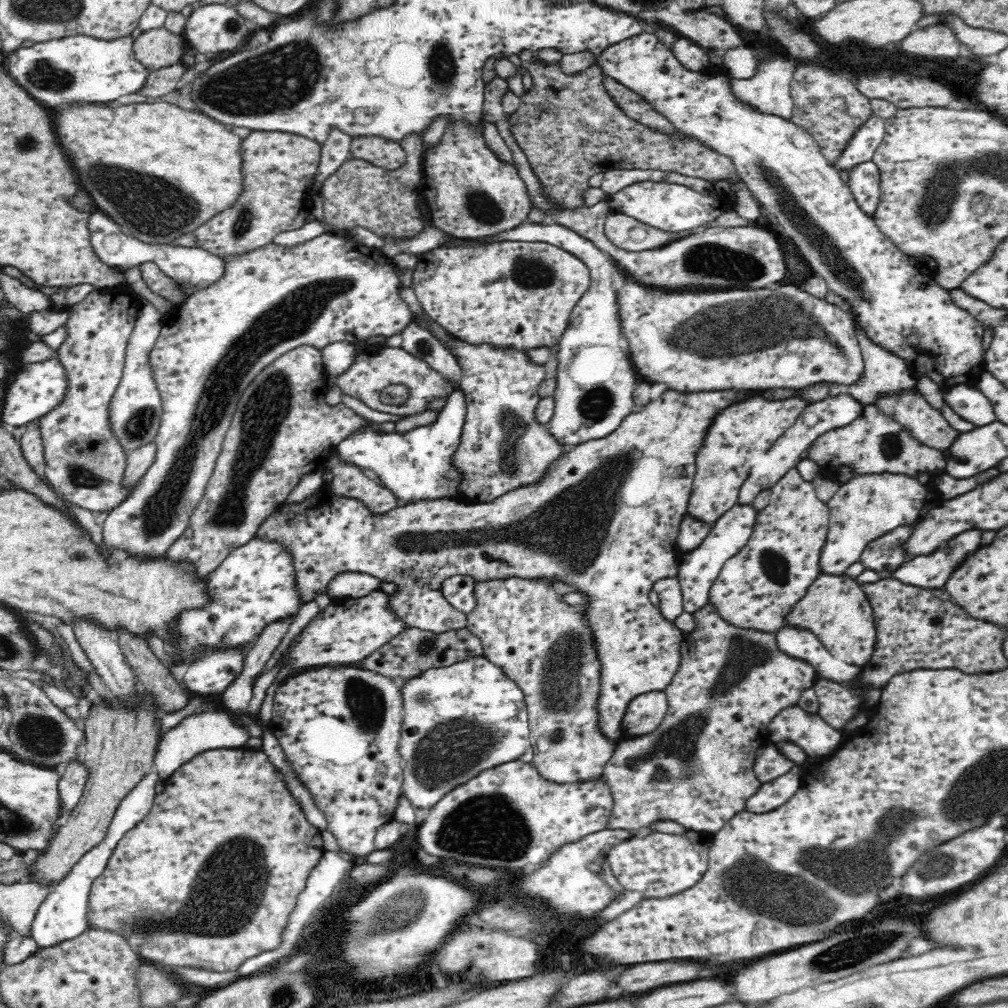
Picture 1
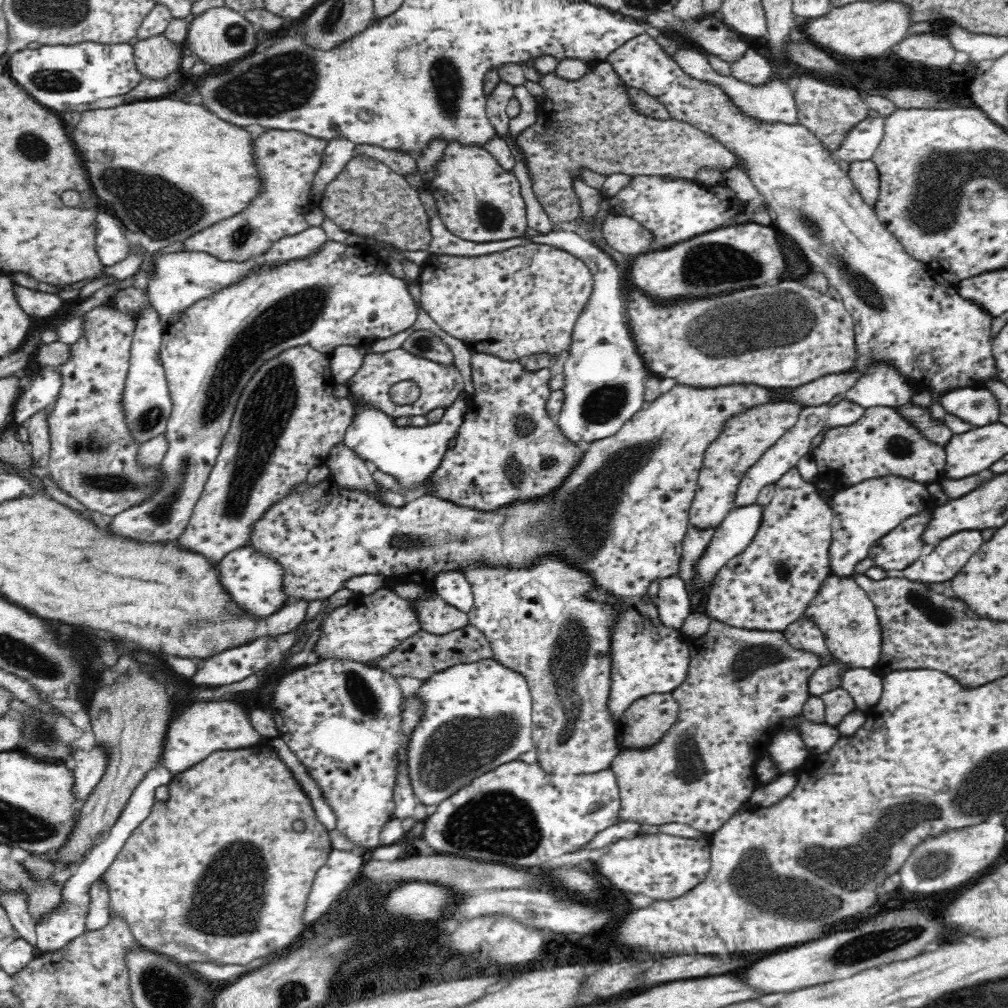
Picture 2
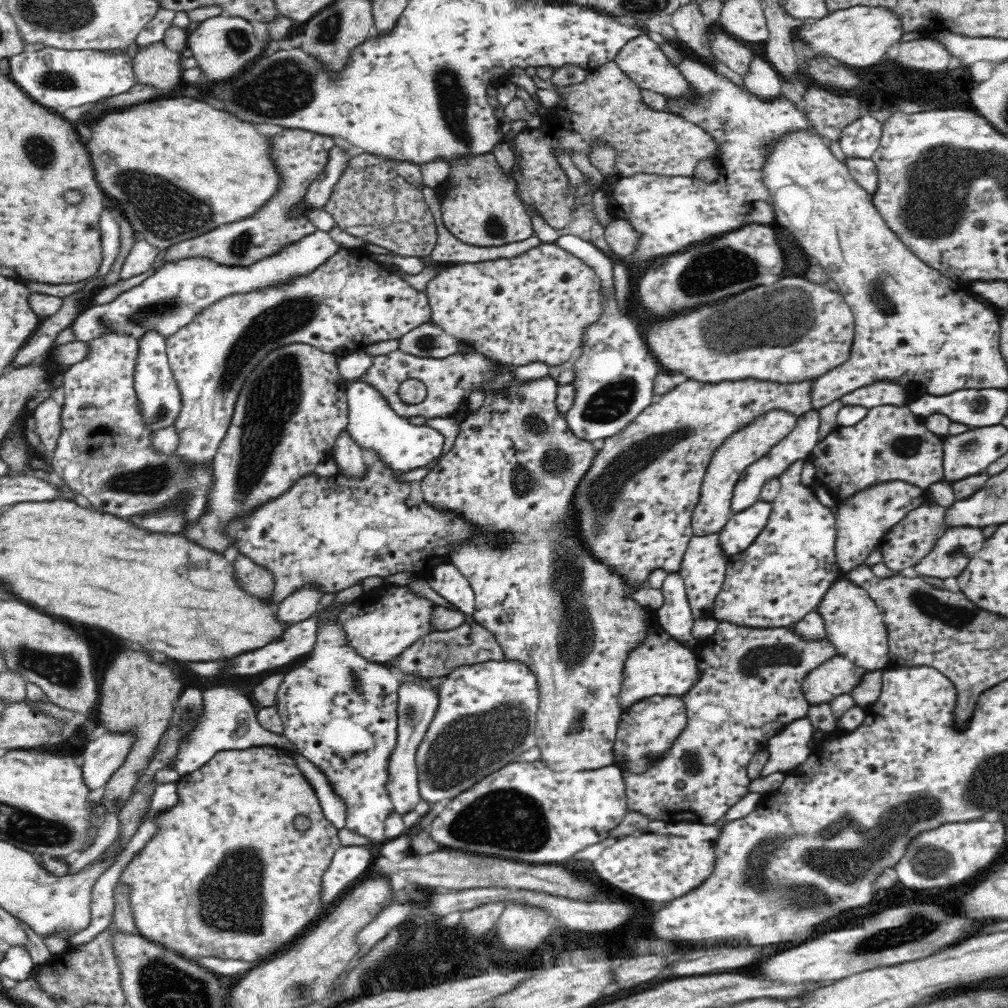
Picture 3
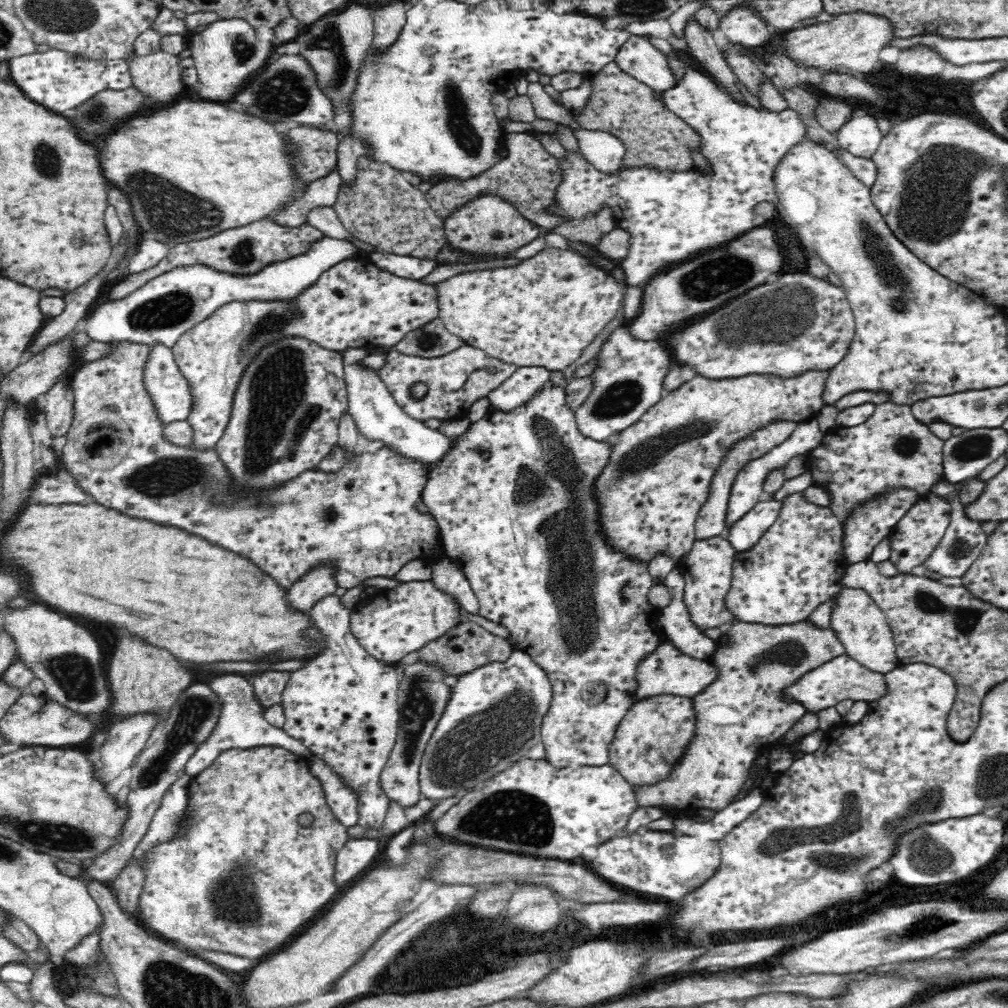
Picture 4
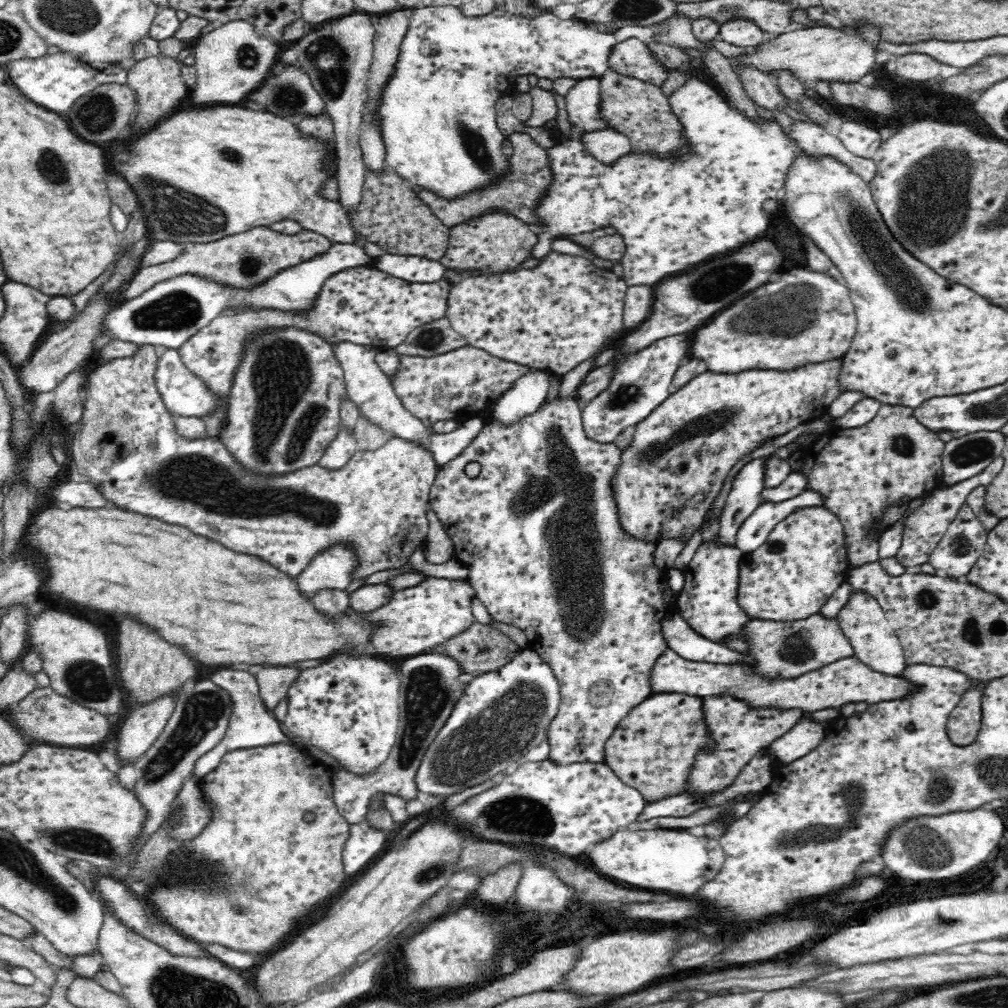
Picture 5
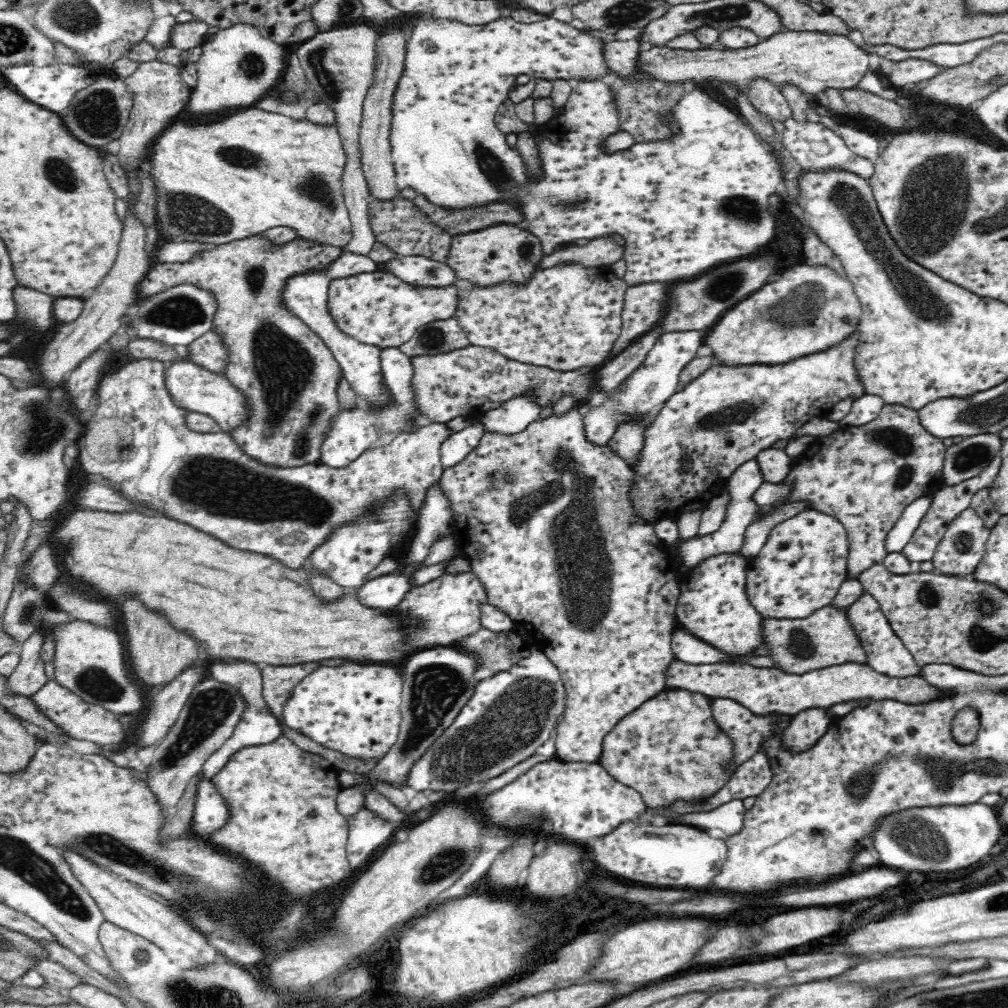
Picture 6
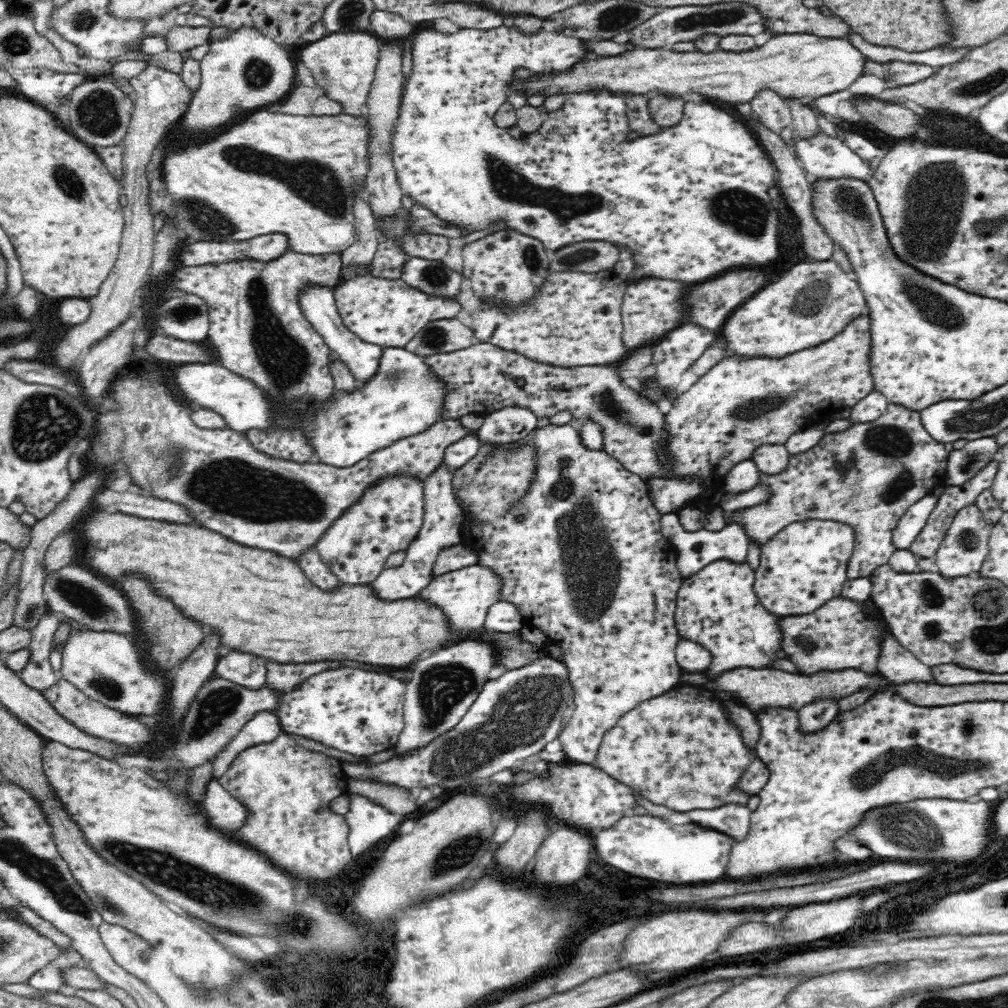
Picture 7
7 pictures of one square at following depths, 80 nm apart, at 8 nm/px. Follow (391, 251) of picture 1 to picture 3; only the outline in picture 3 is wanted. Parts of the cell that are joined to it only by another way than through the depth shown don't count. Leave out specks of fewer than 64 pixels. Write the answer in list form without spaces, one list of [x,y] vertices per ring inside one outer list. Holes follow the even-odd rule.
[[[572,234],[558,236],[554,245],[580,258],[581,262],[594,270],[597,281],[600,281],[600,314],[581,331],[580,356],[572,364],[572,404],[563,415],[567,430],[575,438],[599,443],[618,434],[656,399],[652,394],[652,383],[662,371],[647,350],[636,321],[620,310],[620,300],[614,285],[615,262],[612,258],[590,241]]]

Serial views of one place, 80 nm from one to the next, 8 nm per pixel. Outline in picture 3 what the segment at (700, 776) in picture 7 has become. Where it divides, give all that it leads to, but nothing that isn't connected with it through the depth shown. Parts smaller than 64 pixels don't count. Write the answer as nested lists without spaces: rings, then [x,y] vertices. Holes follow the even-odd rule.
[[[652,695],[629,706],[620,716],[615,743],[615,762],[627,762],[636,774],[644,770],[649,758],[662,754],[684,730],[685,706],[678,695]]]

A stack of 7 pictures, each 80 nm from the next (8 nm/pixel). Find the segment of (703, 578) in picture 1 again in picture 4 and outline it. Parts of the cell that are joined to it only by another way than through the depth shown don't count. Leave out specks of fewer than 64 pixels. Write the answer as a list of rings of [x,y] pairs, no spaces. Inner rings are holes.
[[[764,498],[758,501],[741,518],[727,527],[725,539],[727,543],[740,552],[750,550],[760,540],[768,527],[776,522],[780,510],[780,500]]]

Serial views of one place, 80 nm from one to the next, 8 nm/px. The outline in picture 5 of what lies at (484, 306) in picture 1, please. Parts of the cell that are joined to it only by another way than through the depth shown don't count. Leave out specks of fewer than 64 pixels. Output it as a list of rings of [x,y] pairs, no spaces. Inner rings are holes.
[[[551,251],[532,268],[477,274],[451,282],[445,300],[444,317],[448,319],[451,329],[474,348],[481,348],[493,357],[508,362],[564,376],[606,348],[604,342],[610,338],[616,339],[623,332],[627,285],[614,272],[596,267],[589,259]]]

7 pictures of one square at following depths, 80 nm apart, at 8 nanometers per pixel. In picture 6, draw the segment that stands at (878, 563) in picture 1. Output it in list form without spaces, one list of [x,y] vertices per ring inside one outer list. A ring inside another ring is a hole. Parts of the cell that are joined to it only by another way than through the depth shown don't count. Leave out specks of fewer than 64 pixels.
[[[998,455],[982,472],[978,473],[978,476],[974,478],[969,478],[968,480],[959,482],[954,486],[944,485],[942,488],[939,488],[931,497],[931,505],[928,507],[928,510],[924,513],[924,516],[920,519],[918,526],[914,529],[908,544],[902,549],[902,554],[907,558],[910,563],[912,562],[928,562],[932,560],[933,552],[948,525],[954,520],[958,514],[960,514],[965,508],[970,507],[970,501],[972,495],[981,488],[989,488],[989,486],[995,481],[996,476],[1000,467],[1002,466],[1002,457]]]

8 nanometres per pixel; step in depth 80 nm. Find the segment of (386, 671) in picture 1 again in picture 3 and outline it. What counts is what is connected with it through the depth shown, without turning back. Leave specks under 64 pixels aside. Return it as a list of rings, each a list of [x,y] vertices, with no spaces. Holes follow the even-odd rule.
[[[474,621],[462,624],[454,630],[446,632],[430,632],[414,639],[410,646],[400,651],[398,656],[386,661],[389,668],[396,668],[398,672],[404,672],[407,676],[429,679],[434,676],[444,676],[448,671],[457,666],[473,665],[488,660],[503,660],[500,645],[494,637]]]

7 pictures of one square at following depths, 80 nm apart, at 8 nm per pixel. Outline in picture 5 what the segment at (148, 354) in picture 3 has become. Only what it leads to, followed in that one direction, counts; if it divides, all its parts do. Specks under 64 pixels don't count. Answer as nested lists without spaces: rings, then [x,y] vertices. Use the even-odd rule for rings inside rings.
[[[177,349],[164,350],[155,366],[154,385],[170,417],[200,416],[215,406],[213,396],[184,369]]]

